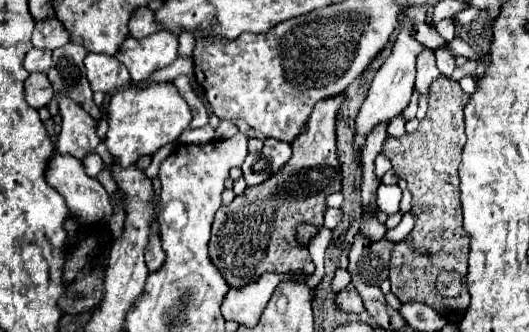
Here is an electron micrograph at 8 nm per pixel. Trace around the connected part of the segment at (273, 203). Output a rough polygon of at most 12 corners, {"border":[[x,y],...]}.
{"border":[[320,100],[292,158],[216,214],[230,286],[314,264],[296,224],[340,190],[336,110]]}

